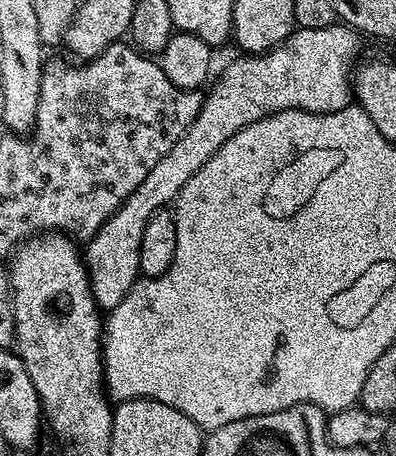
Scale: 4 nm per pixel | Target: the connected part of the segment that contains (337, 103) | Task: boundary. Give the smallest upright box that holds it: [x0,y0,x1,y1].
[83,21,362,313]

